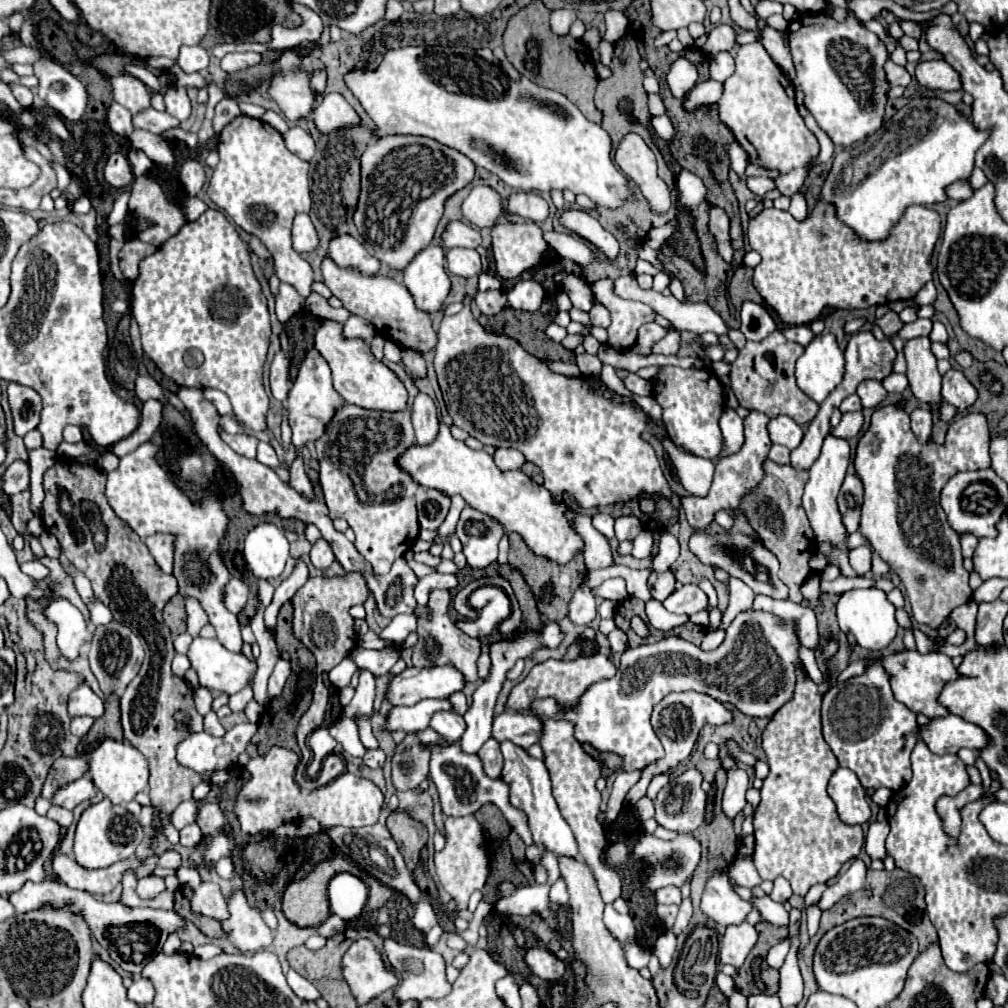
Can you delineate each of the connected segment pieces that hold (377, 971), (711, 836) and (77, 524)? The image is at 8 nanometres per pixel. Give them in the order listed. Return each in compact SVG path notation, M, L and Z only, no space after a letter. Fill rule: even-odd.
M356 938L342 956L342 974L356 1004L368 1004L396 986L394 970L386 968L380 950L370 938Z
M720 768L720 770L716 772L714 820L712 820L710 824L702 824L700 828L696 828L696 830L692 832L692 836L694 836L694 838L700 842L700 846L702 846L702 858L700 858L700 864L698 864L698 868L696 868L694 876L692 876L692 902L694 902L694 916L692 916L692 920L694 920L696 926L698 926L698 924L710 924L710 920L708 920L708 918L702 914L702 910L700 910L700 896L702 896L702 892L704 892L704 886L706 886L708 878L710 878L712 872L716 872L716 870L726 870L728 864L734 862L734 858L736 858L736 850L738 850L738 838L736 838L736 834L734 834L732 820L728 820L728 818L724 816L722 808L720 808L720 796L722 796L722 792L724 792L724 784L726 784L726 770Z
M58 456L54 466L44 472L46 496L42 502L42 524L58 538L66 558L86 574L86 578L92 582L96 598L110 608L114 620L130 626L146 650L138 676L122 694L122 728L124 738L148 760L152 806L162 808L170 816L180 802L192 798L192 788L200 782L200 774L176 762L176 746L188 734L202 730L202 716L194 706L192 688L184 678L174 676L170 670L170 662L176 652L172 646L172 634L162 620L162 608L172 596L178 594L178 584L172 574L164 574L160 566L156 566L156 560L144 546L142 538L126 522L116 518L112 506L108 506L104 486L106 474L100 468L80 466L72 458ZM80 500L92 500L100 508L102 522L108 530L104 552L98 552L94 546L90 526L80 510ZM176 712L184 712L188 722L176 722Z

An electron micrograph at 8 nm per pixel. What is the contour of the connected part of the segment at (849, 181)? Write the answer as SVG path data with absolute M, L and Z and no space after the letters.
M912 98L900 108L884 126L880 126L862 144L852 150L838 150L834 166L822 184L820 196L826 202L836 204L838 218L854 228L864 240L884 240L890 228L898 222L910 204L934 204L946 200L944 188L960 178L970 178L974 168L974 154L986 142L988 132L978 130L968 122L952 104L938 98Z

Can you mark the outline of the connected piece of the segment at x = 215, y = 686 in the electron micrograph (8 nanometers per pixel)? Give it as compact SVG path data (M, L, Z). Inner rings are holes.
M194 638L188 650L188 658L192 662L192 668L198 674L200 686L208 690L218 690L224 694L236 694L242 688L246 688L252 682L258 668L256 660L250 660L240 652L230 652L218 640L210 640L210 638Z

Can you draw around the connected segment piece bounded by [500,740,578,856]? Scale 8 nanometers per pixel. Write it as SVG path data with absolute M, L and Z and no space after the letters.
M500 742L502 754L504 754L504 768L502 768L502 780L510 786L510 802L514 808L522 810L528 818L528 828L532 832L532 838L536 844L544 844L550 852L558 856L576 856L578 846L574 840L574 834L566 820L562 818L558 804L552 796L552 784L550 784L550 774L548 768L544 766L542 760L536 760L526 754L524 748L514 746L512 742Z

